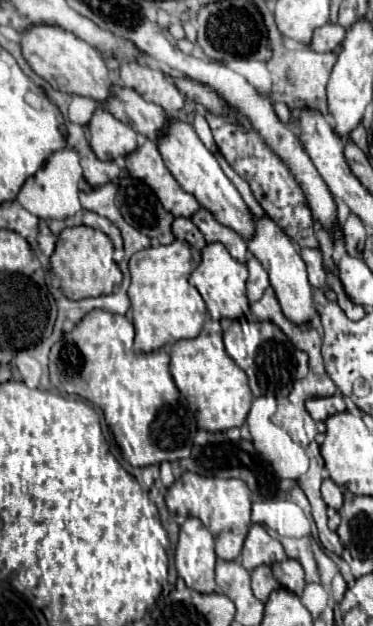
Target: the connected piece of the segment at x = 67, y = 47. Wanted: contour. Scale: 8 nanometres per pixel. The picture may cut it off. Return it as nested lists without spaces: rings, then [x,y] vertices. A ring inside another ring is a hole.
[[[31,25],[25,29],[25,33],[21,33],[19,45],[29,67],[47,83],[51,83],[51,87],[63,93],[85,95],[95,101],[103,101],[109,95],[111,79],[105,61],[93,45],[81,41],[77,35],[61,29],[59,25]]]

